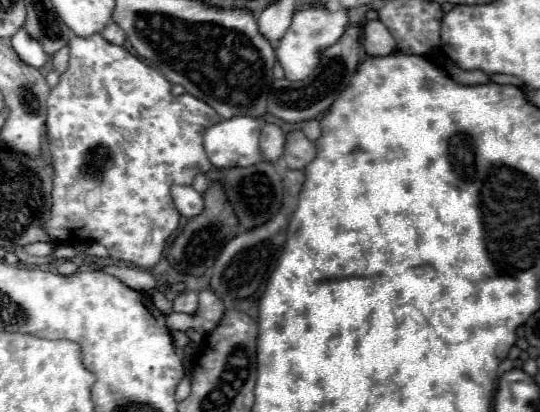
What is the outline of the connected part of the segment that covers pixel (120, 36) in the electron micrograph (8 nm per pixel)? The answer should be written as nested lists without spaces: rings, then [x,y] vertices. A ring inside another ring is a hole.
[[[108,24],[104,30],[102,30],[102,36],[108,40],[108,42],[112,42],[112,44],[118,44],[118,46],[122,46],[124,42],[126,42],[126,38],[124,38],[124,30],[118,26],[118,24]]]

